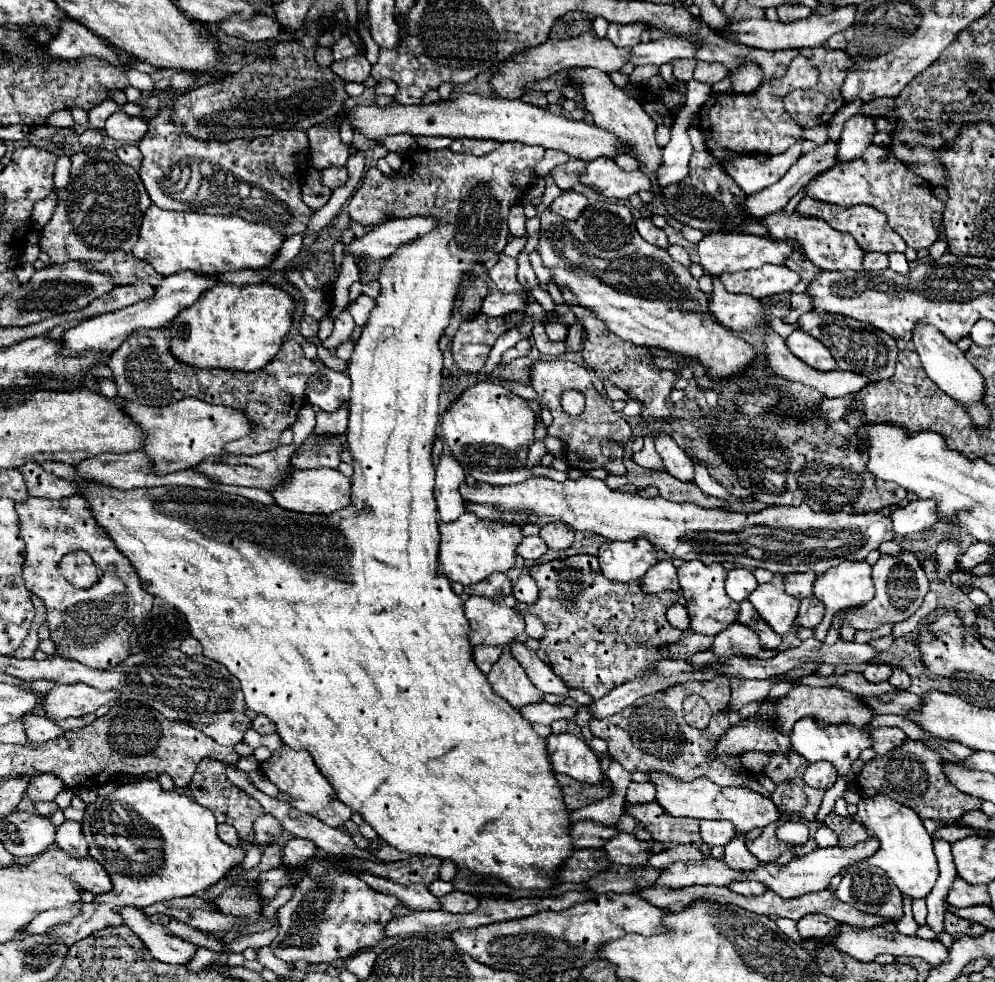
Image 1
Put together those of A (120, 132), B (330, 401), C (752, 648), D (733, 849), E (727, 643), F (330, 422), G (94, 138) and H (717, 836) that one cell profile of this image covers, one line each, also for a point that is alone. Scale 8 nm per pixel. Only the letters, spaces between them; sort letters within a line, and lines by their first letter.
A
B
C E
D
F
G
H

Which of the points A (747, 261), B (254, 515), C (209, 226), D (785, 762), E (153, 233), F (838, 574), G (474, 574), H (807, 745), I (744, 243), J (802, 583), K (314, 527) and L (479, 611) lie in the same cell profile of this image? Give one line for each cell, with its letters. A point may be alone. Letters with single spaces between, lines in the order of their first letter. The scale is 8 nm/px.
A I
B K
C E
D
F
G
H
J
L

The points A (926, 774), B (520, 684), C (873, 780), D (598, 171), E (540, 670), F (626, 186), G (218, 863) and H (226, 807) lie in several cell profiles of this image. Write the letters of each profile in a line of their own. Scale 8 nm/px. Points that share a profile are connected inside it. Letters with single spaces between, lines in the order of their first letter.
A C
B
D F
E
G
H

